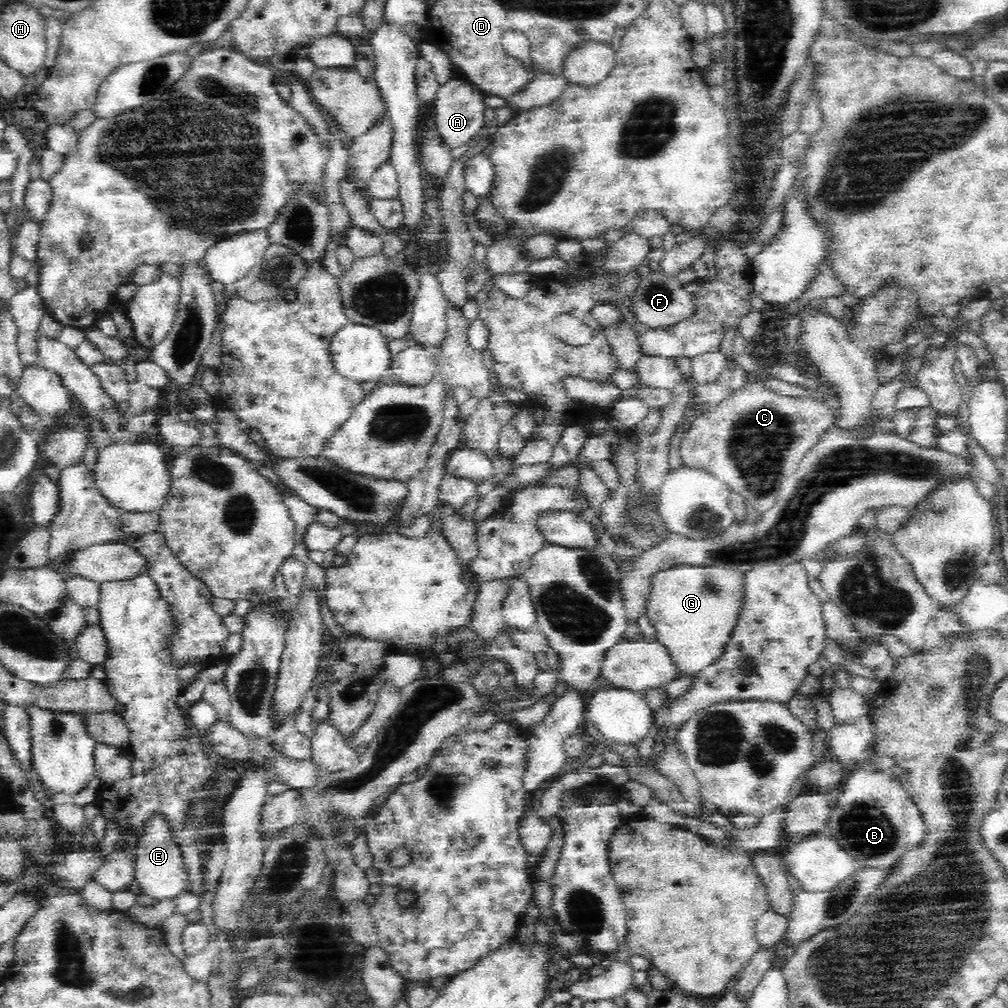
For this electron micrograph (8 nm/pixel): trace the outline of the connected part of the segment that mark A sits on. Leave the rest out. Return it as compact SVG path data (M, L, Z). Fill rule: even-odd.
M452 78L442 84L434 101L436 133L440 135L442 144L452 149L466 145L474 136L481 135L484 132L484 109L483 96L466 80Z

